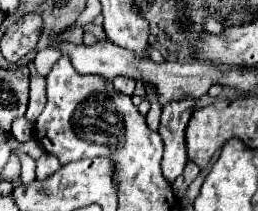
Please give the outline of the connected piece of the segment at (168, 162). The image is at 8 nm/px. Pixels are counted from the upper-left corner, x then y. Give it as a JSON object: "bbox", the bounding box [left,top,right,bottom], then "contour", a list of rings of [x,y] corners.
{"bbox":[159,99,199,183],"contour":[[[179,99],[169,101],[163,107],[159,135],[165,143],[163,153],[163,175],[169,183],[181,175],[187,163],[187,145],[185,145],[185,129],[195,111],[199,99]]]}

